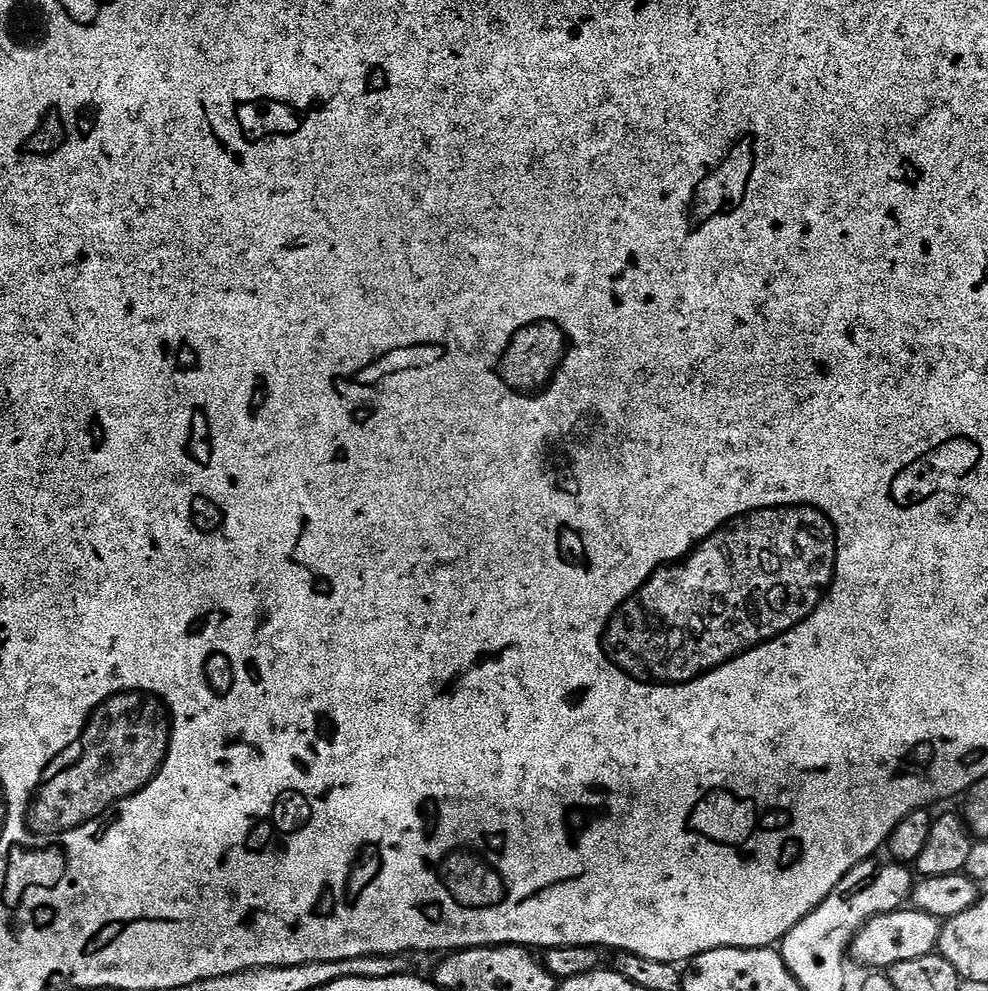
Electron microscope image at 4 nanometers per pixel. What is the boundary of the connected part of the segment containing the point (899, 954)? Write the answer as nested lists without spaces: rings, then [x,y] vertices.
[[[911,906],[899,908],[896,912],[887,912],[876,916],[860,929],[852,939],[851,955],[857,956],[868,970],[887,970],[894,962],[910,962],[913,958],[931,956],[937,951],[940,942],[942,922],[930,914],[920,912]]]

